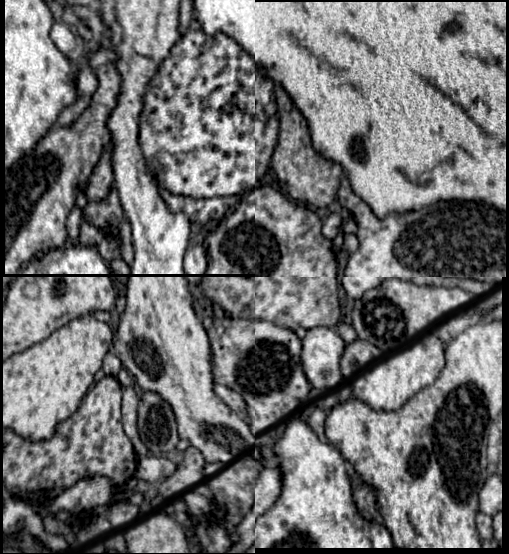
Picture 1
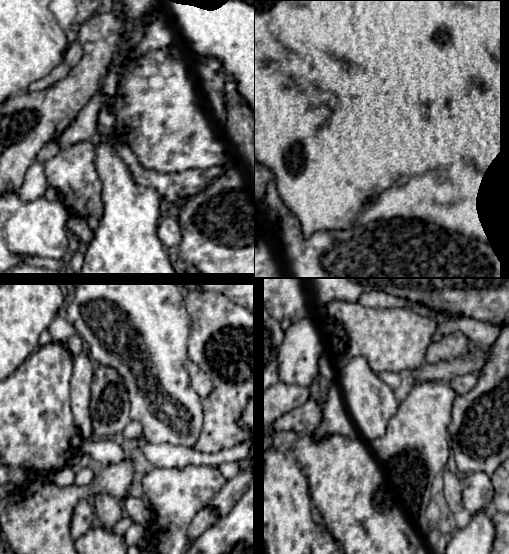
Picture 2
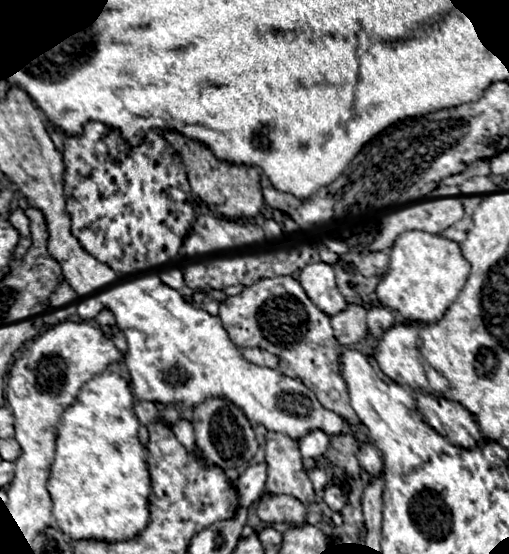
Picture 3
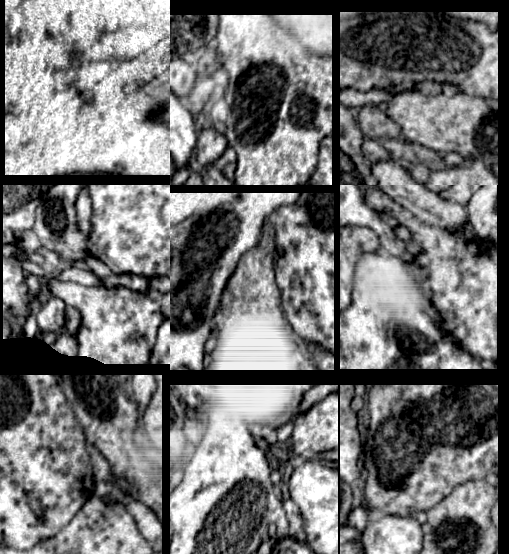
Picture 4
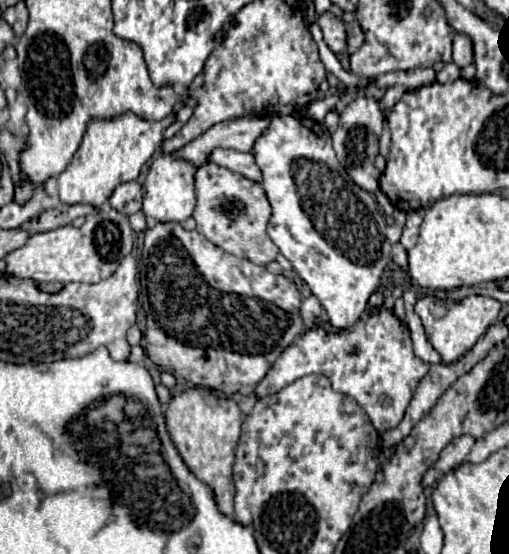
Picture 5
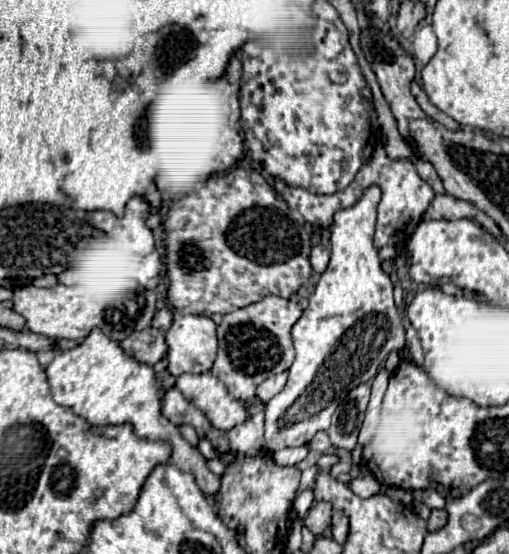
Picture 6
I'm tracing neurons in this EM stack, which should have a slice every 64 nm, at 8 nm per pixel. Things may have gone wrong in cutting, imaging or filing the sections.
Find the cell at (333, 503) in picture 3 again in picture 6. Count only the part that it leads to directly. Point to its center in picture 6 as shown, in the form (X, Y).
(301, 504)

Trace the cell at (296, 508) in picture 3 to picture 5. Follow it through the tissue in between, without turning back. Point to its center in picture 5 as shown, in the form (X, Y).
(333, 32)

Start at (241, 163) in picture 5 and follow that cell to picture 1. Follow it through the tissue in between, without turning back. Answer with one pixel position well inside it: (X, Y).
(233, 399)

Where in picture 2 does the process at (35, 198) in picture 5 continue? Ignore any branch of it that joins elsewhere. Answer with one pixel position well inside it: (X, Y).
(462, 385)

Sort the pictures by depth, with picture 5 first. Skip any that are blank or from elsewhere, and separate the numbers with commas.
5, 4, 6, 2, 1, 3

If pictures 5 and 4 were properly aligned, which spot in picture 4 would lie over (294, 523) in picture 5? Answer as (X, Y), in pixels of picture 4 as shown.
(10, 399)

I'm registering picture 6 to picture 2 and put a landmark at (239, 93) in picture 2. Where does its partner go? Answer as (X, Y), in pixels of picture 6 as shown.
(227, 74)

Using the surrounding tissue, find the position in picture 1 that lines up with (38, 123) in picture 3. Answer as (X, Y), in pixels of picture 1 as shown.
(176, 11)

